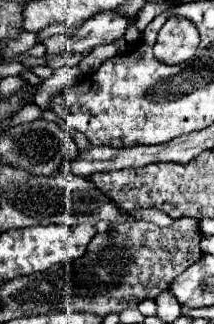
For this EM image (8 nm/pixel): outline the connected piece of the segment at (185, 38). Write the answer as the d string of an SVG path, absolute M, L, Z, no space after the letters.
M170 18L158 32L156 58L164 64L180 64L196 54L196 26L184 18Z

